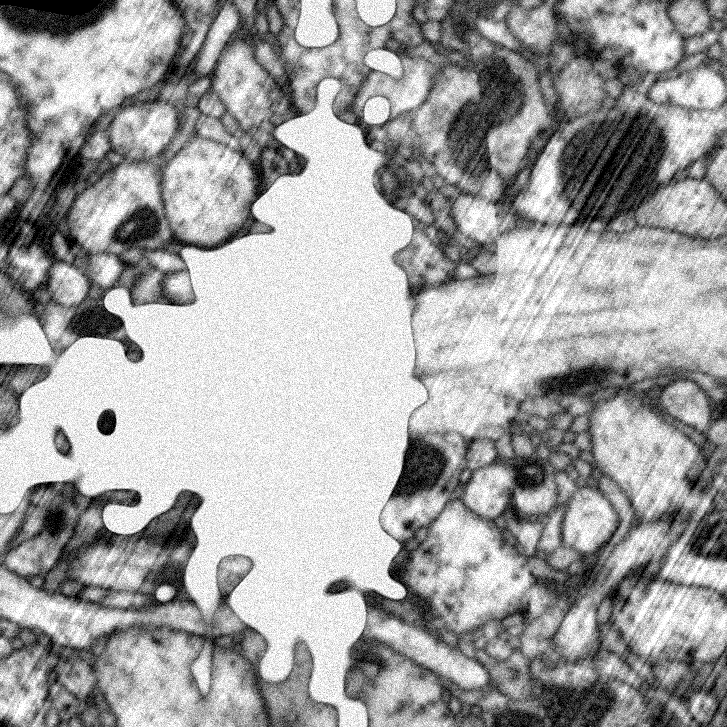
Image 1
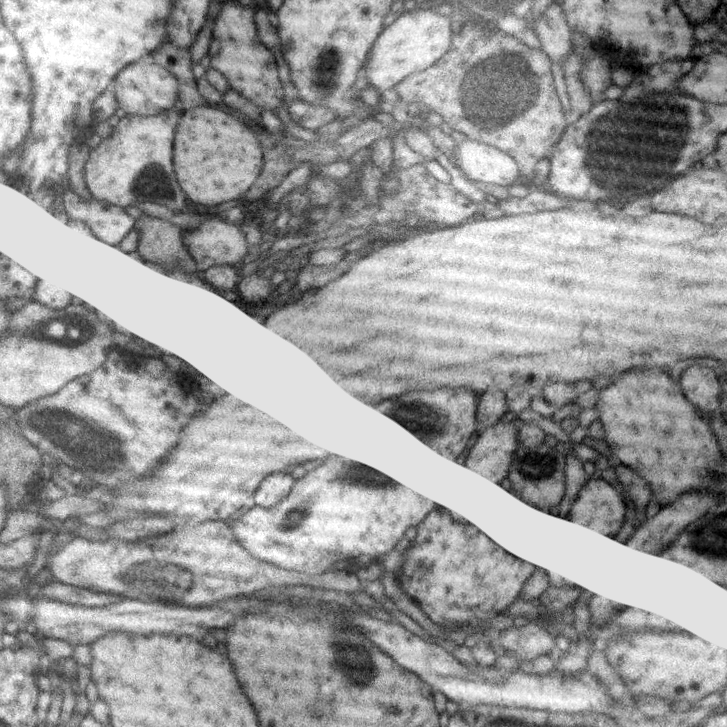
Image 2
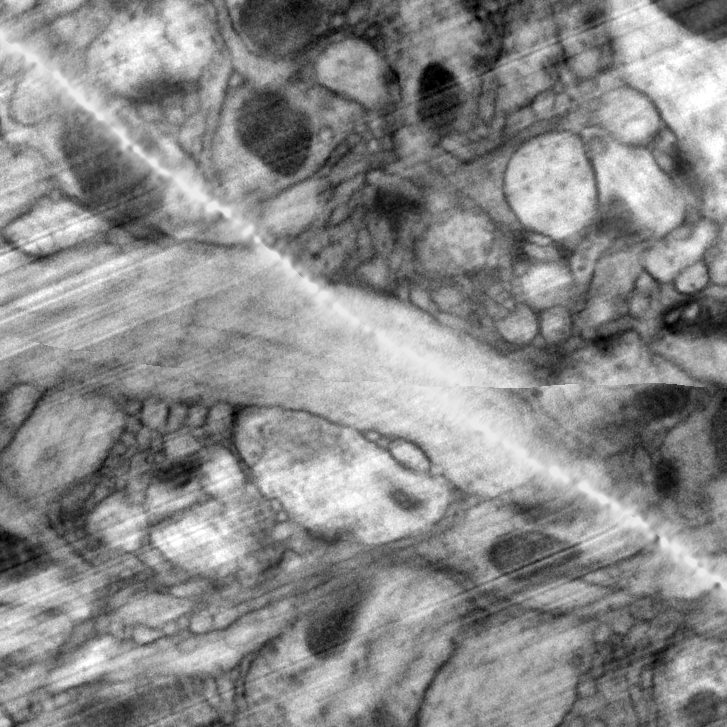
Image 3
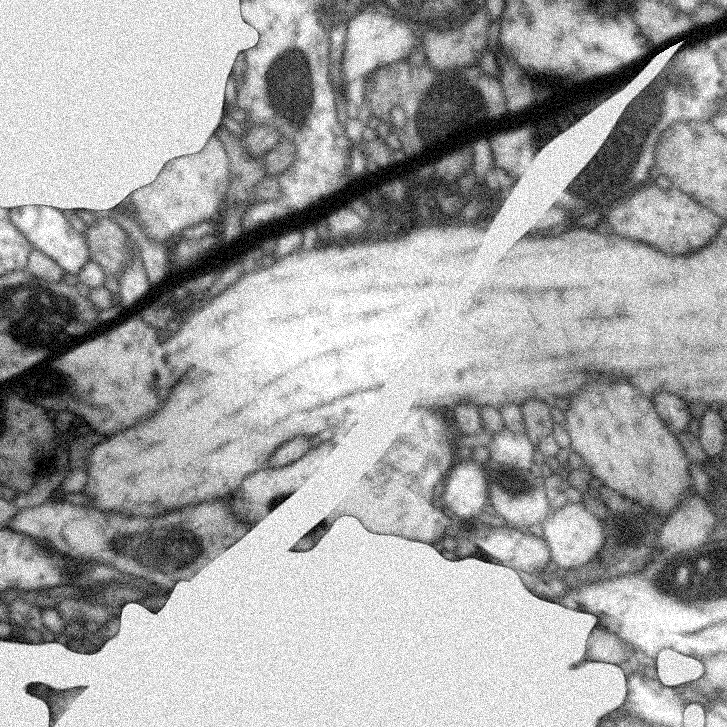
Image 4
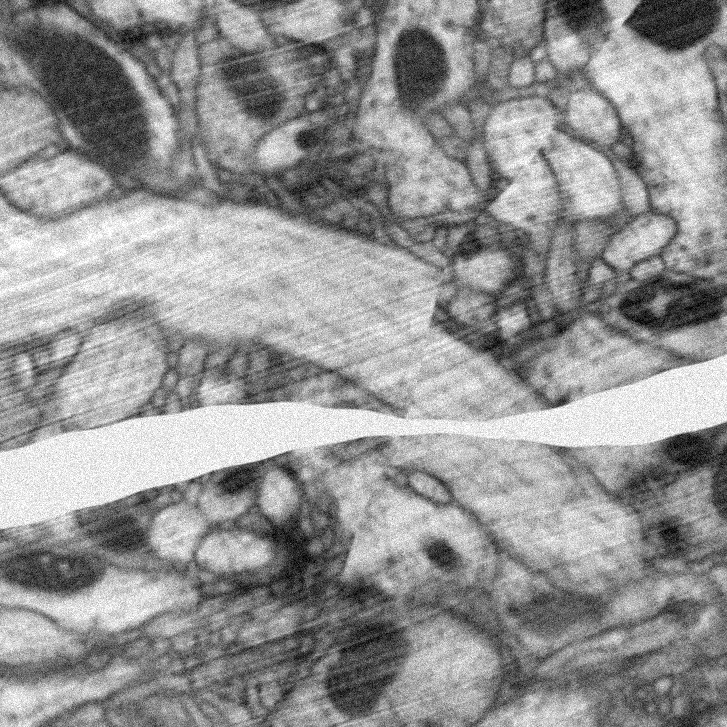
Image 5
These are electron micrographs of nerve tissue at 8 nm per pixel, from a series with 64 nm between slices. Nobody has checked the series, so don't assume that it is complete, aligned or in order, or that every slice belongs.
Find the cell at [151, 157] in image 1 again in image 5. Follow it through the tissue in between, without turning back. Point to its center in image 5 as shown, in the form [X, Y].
[587, 114]

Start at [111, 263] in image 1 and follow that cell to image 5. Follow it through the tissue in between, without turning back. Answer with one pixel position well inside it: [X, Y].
[648, 234]

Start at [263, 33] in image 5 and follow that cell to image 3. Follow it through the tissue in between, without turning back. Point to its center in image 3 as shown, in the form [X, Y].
[267, 73]

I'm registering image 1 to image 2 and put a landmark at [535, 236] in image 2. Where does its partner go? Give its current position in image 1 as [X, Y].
[512, 257]

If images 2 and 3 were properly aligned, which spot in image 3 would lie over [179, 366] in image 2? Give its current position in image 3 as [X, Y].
[563, 347]

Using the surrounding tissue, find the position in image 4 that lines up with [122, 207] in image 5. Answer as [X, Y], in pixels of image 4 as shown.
[597, 246]

